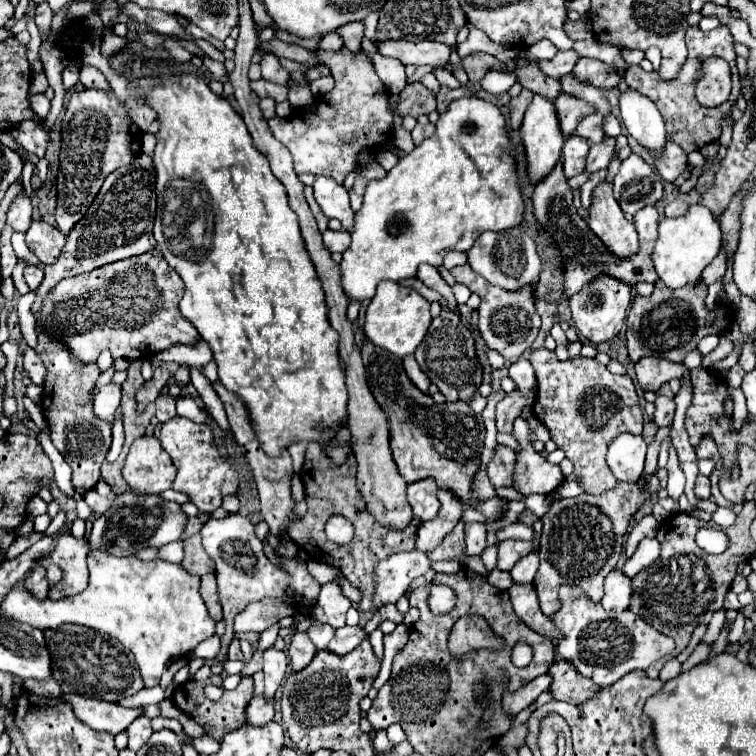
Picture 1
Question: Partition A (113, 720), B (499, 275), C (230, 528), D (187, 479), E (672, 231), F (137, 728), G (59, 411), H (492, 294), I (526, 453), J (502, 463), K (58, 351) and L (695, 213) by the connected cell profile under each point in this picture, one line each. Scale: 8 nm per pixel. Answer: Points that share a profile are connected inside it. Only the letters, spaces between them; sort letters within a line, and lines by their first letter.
A
B
C
D
E L
F
G K
H
I
J

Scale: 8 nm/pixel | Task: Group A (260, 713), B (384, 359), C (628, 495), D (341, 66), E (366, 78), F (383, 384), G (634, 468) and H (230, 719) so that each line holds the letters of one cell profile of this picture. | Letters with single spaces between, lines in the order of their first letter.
A
B F
C
D E
G
H

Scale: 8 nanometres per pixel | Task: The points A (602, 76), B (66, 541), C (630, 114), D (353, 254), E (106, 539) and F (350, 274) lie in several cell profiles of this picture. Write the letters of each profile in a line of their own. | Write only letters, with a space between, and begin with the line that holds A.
A
B
C
D F
E

